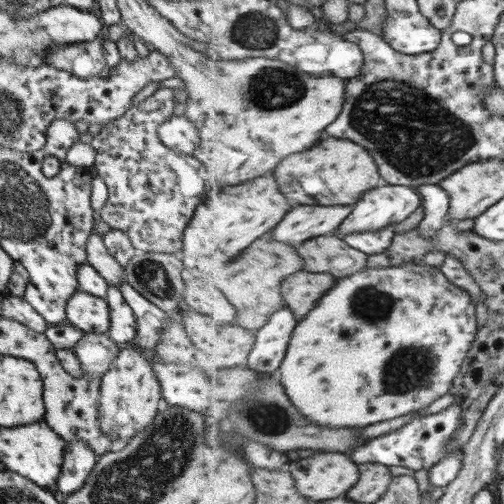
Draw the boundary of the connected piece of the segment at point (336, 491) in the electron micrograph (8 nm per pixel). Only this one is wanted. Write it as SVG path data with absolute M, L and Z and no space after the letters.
M327 452L327 454L299 460L299 462L291 462L289 472L297 476L297 488L301 488L300 493L313 500L331 500L331 498L346 496L360 479L360 466L353 462L345 452L343 454Z

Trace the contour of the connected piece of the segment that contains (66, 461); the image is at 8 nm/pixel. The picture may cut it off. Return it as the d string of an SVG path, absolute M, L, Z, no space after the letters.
M81 440L66 442L55 488L63 494L75 492L81 488L96 462L97 456L87 443Z

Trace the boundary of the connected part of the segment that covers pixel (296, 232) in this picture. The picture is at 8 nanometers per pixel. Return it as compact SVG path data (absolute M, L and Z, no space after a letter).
M297 206L273 230L277 240L295 244L309 238L333 234L343 220L353 212L353 206Z

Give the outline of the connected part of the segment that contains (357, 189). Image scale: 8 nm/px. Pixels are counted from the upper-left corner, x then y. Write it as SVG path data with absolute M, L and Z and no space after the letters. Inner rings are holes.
M339 138L323 140L309 152L289 156L277 166L275 176L281 192L299 204L355 204L367 190L388 184L367 148Z

